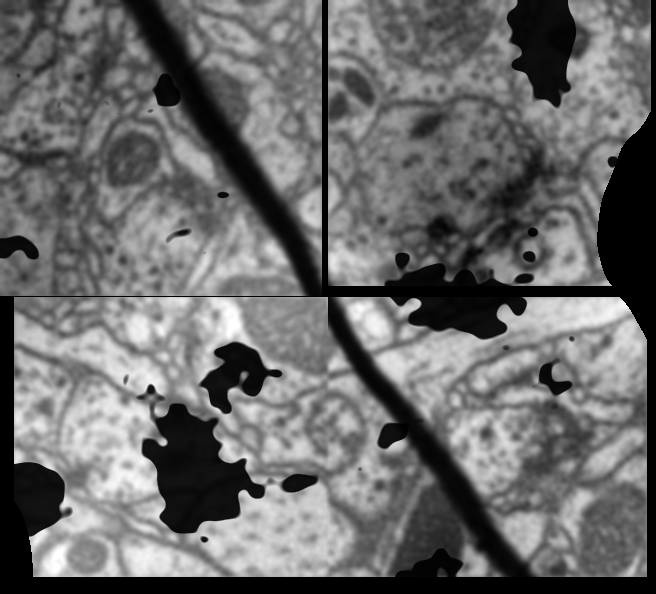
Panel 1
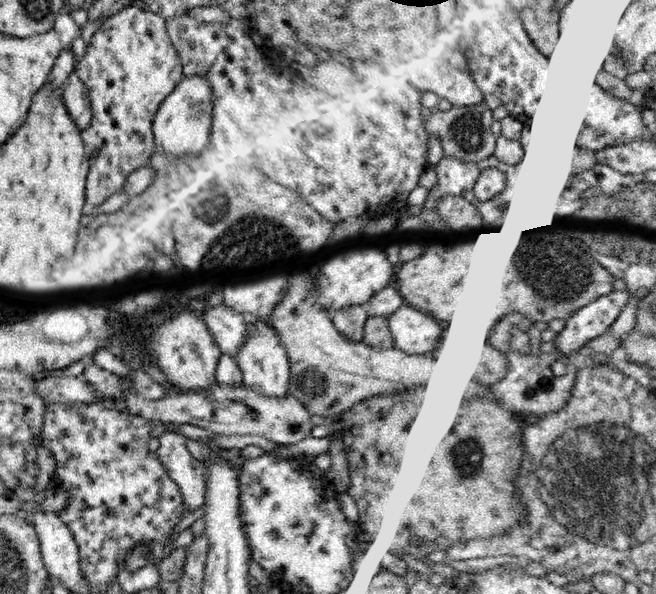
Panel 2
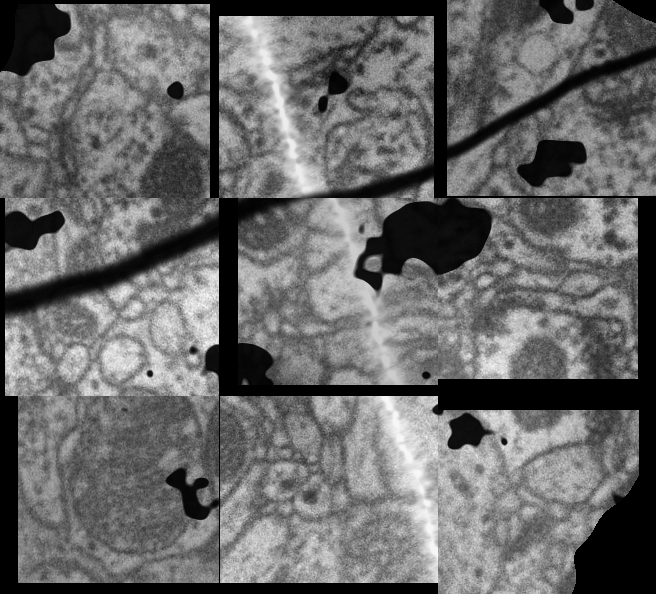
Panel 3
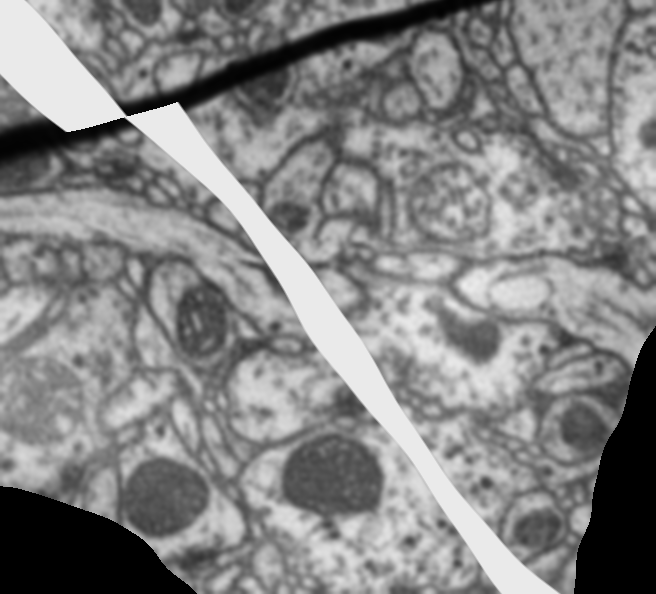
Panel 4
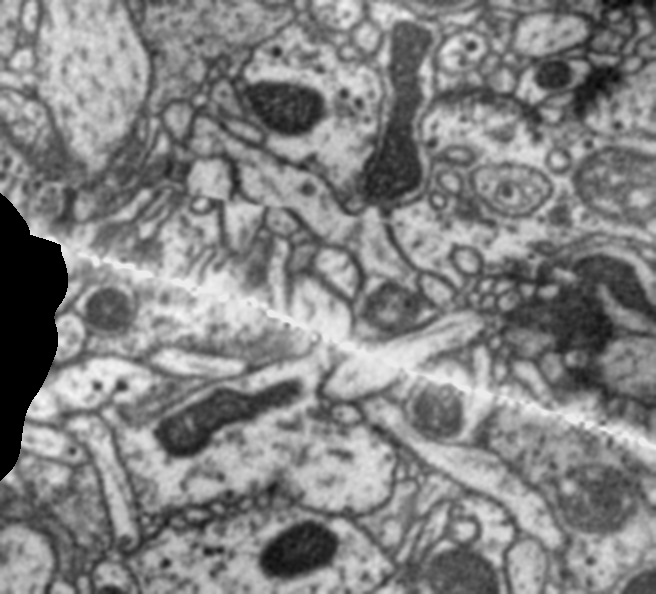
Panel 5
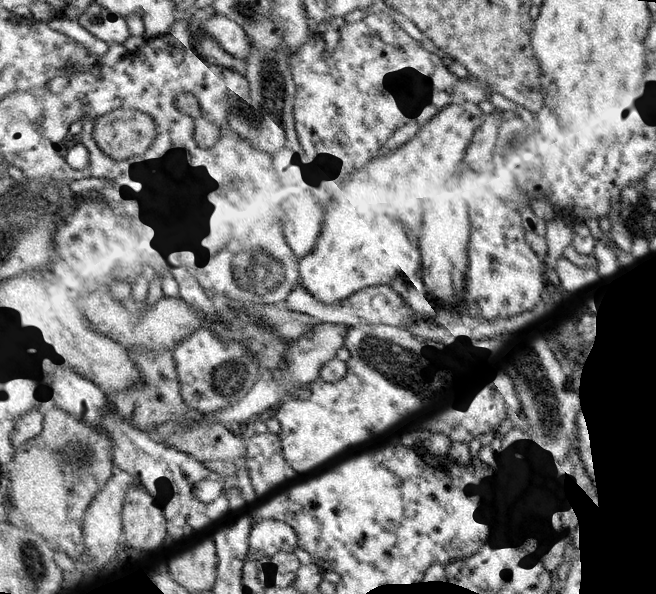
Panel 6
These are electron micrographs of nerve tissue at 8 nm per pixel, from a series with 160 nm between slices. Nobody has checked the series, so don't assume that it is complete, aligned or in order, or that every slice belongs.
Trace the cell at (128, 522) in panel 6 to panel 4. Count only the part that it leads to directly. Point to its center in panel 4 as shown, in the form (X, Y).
(103, 498)

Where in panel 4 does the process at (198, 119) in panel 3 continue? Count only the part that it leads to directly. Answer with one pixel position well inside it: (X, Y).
(436, 67)

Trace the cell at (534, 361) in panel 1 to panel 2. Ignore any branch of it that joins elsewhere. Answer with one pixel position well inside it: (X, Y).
(190, 476)

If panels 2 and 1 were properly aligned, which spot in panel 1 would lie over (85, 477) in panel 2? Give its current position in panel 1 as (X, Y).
(512, 459)

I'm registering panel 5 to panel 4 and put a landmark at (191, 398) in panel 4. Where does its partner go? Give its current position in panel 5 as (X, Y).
(435, 474)

